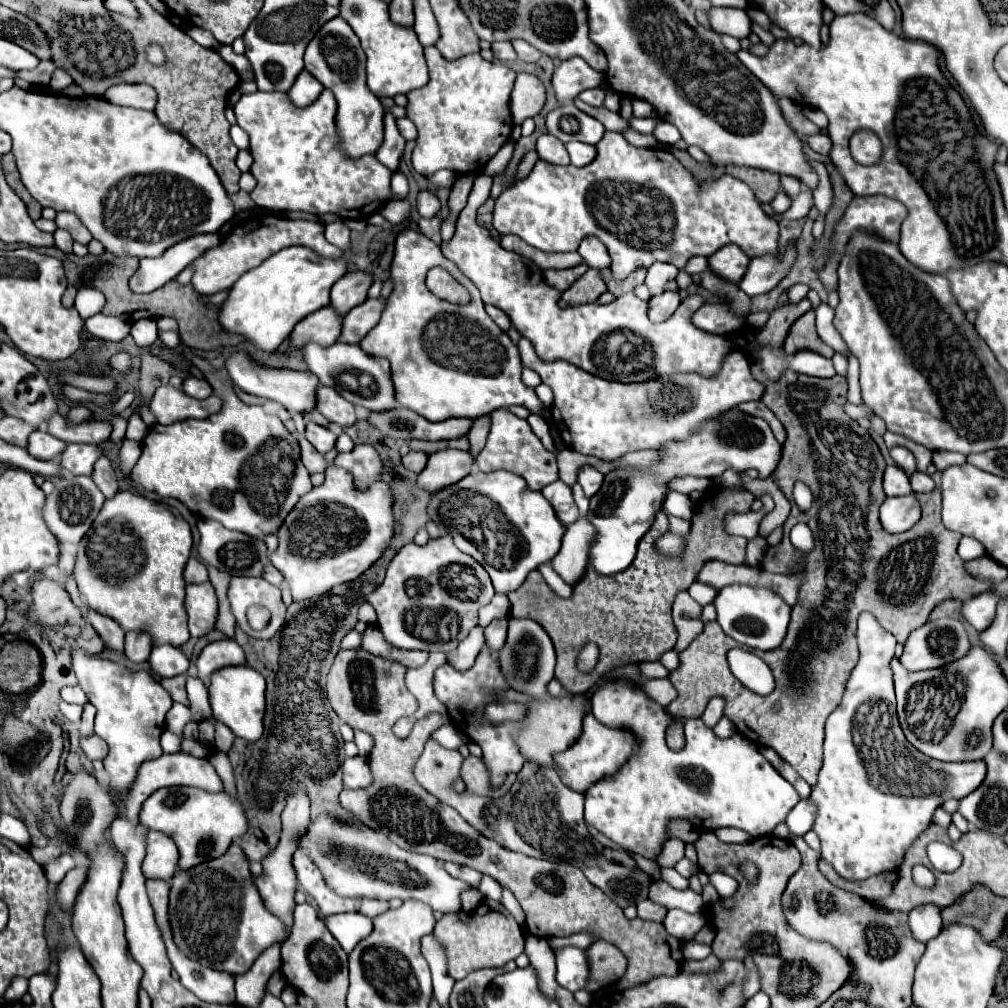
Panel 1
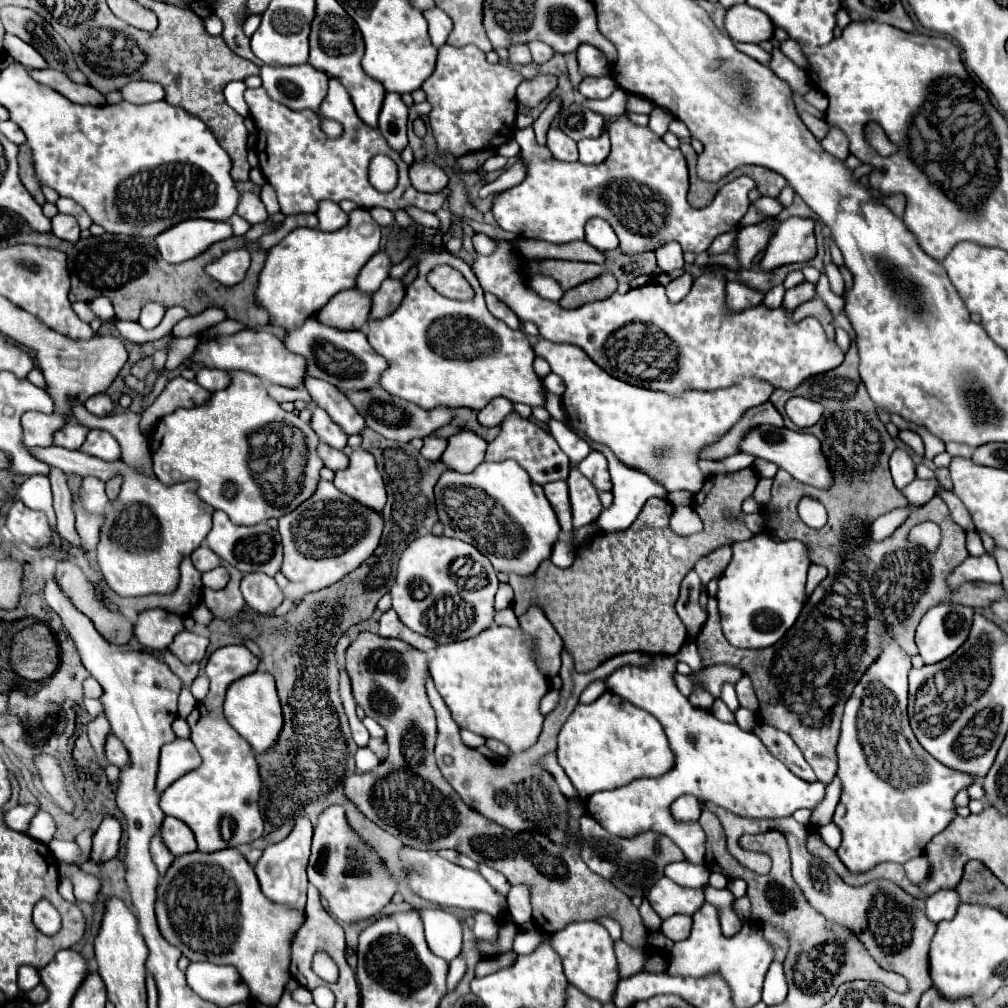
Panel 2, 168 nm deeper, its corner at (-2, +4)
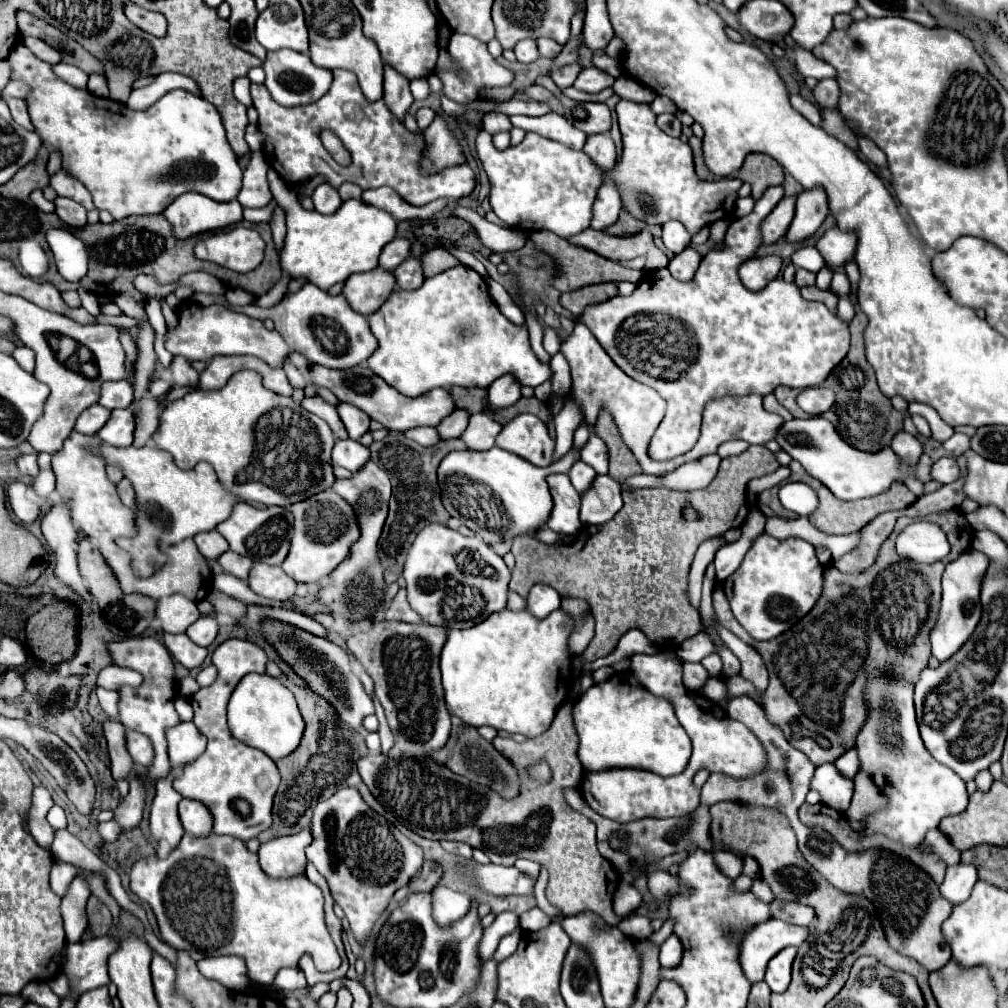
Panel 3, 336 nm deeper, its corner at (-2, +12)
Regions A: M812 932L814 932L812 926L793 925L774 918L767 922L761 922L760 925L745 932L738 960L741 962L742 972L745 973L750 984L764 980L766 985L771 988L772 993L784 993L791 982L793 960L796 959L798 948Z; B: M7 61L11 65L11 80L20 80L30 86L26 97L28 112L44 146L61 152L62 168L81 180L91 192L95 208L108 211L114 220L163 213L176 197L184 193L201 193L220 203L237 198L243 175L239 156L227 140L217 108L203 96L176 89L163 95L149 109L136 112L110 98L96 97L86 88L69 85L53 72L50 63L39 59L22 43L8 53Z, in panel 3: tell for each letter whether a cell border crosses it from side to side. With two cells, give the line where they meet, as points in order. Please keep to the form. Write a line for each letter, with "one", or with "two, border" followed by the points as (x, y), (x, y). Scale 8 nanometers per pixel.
A: two, border (798, 947), (790, 945), (779, 950), (768, 961), (764, 972), (764, 979)
B: one

